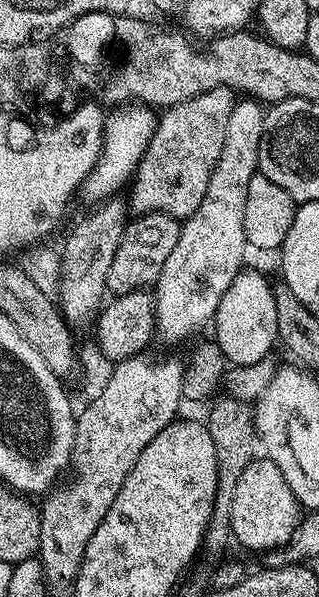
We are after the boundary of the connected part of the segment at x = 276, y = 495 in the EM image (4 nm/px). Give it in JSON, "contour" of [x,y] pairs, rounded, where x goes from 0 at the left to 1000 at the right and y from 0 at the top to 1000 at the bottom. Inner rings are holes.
{"contour":[[[799,769],[737,809],[737,831],[724,836],[724,883],[730,906],[768,920],[796,920],[809,930],[893,918],[950,871],[950,849],[925,836],[887,789],[856,772]]]}

